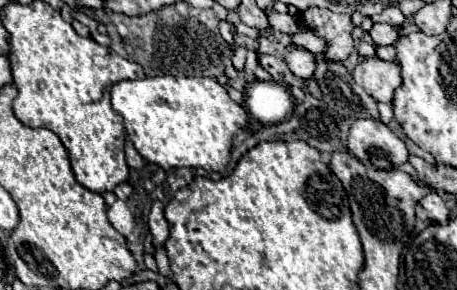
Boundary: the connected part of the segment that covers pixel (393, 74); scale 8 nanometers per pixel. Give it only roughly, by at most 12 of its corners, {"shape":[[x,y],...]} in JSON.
{"shape":[[364,58],[352,72],[376,102],[402,84],[396,62]]}

